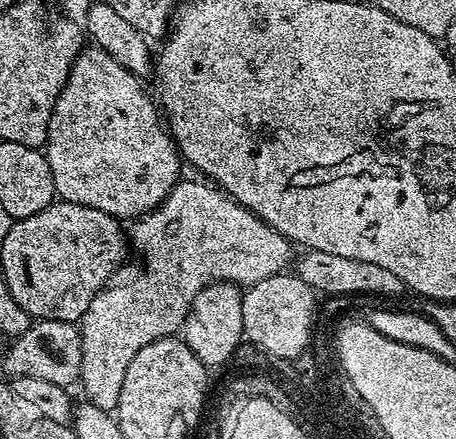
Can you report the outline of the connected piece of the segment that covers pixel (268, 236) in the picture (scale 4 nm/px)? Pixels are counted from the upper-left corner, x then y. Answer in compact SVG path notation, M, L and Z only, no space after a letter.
M201 178L185 179L178 179L159 207L132 221L131 248L134 253L141 252L141 269L134 276L122 275L100 288L91 298L91 306L87 306L81 315L79 327L83 362L79 388L85 391L84 399L88 403L100 408L116 409L119 390L123 390L123 374L127 374L131 358L135 358L143 346L151 346L151 342L184 329L185 319L189 316L199 290L218 282L248 286L286 271L294 259L295 248L291 241L267 226L261 217L247 211L242 204L238 204L212 183Z

